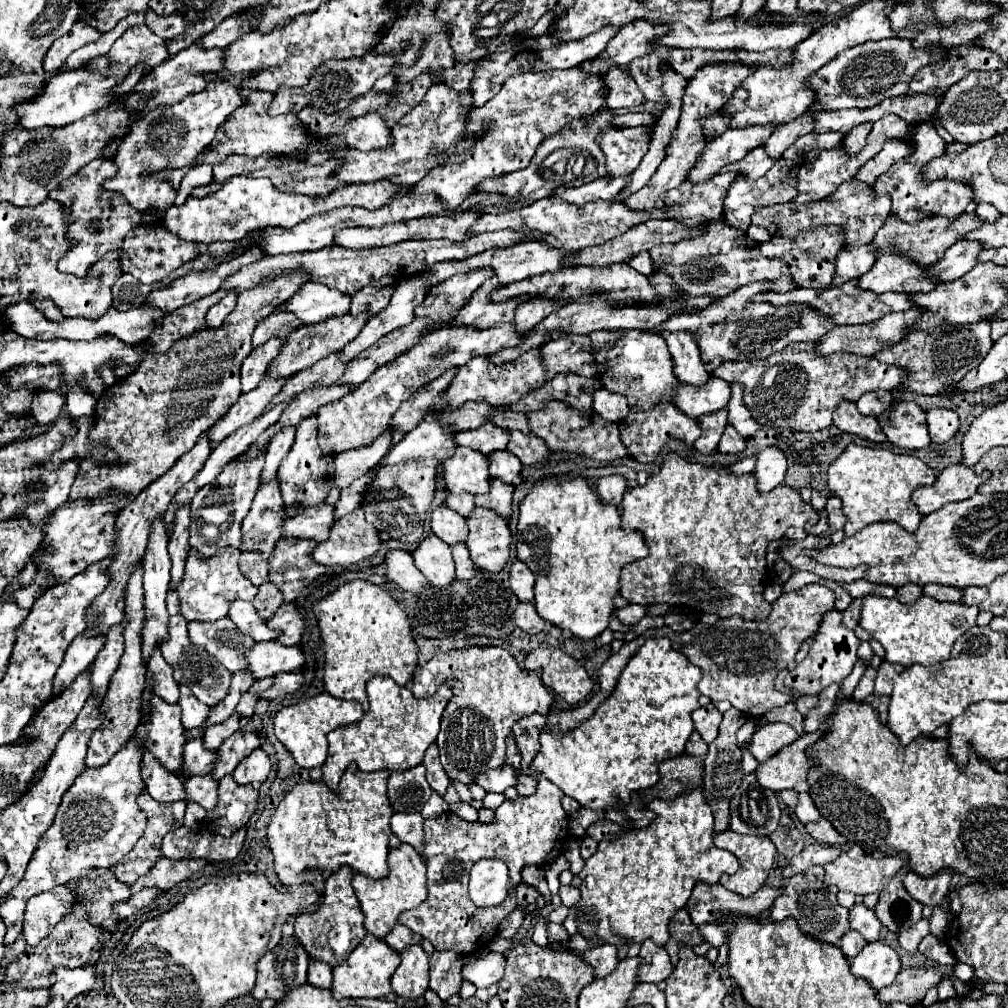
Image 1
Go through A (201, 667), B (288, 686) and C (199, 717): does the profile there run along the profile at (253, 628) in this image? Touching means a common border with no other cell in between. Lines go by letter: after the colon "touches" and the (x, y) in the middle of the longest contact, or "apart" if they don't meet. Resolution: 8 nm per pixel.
A: apart
B: apart
C: apart

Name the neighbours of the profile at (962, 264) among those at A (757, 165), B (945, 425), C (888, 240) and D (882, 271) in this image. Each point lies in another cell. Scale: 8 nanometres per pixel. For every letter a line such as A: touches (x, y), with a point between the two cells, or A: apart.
A: apart
B: apart
C: touches (943, 253)
D: touches (928, 276)

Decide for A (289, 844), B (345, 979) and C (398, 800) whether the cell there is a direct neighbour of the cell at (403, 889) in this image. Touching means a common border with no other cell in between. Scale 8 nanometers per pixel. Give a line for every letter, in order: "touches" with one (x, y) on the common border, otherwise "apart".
A: touches (381, 877)
B: touches (374, 936)
C: apart

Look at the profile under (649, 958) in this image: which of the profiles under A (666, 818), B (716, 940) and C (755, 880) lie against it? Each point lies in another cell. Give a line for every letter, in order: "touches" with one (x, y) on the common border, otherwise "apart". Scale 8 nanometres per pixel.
A: touches (653, 942)
B: apart
C: apart

